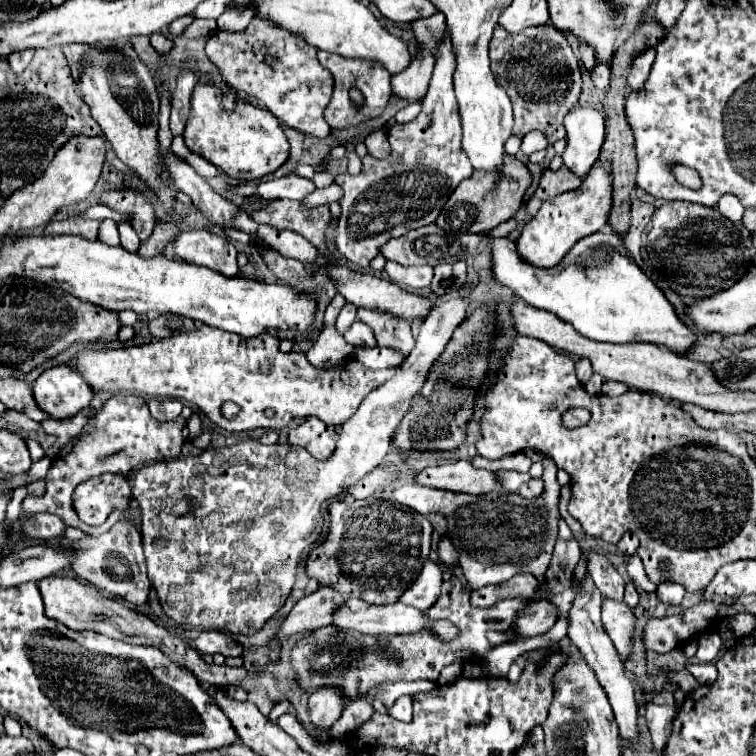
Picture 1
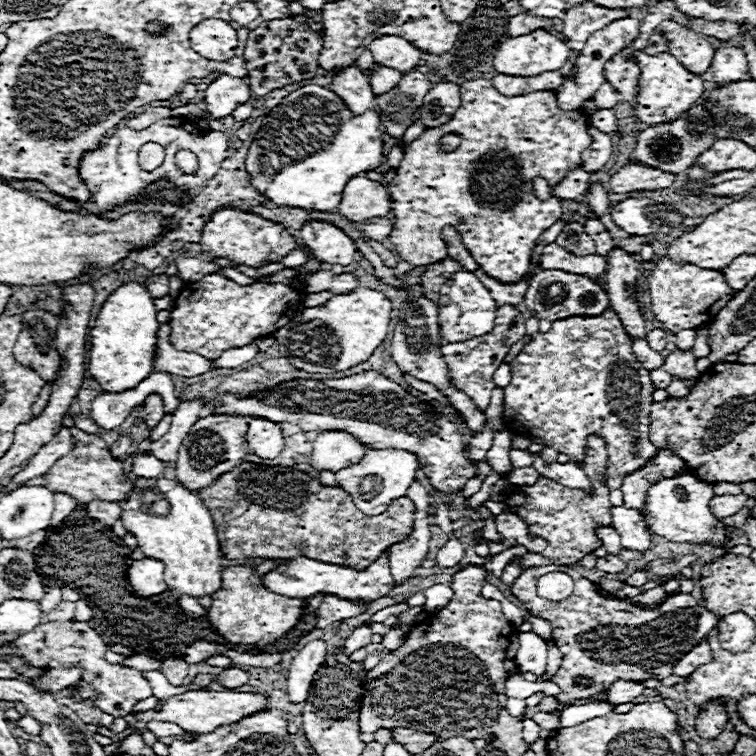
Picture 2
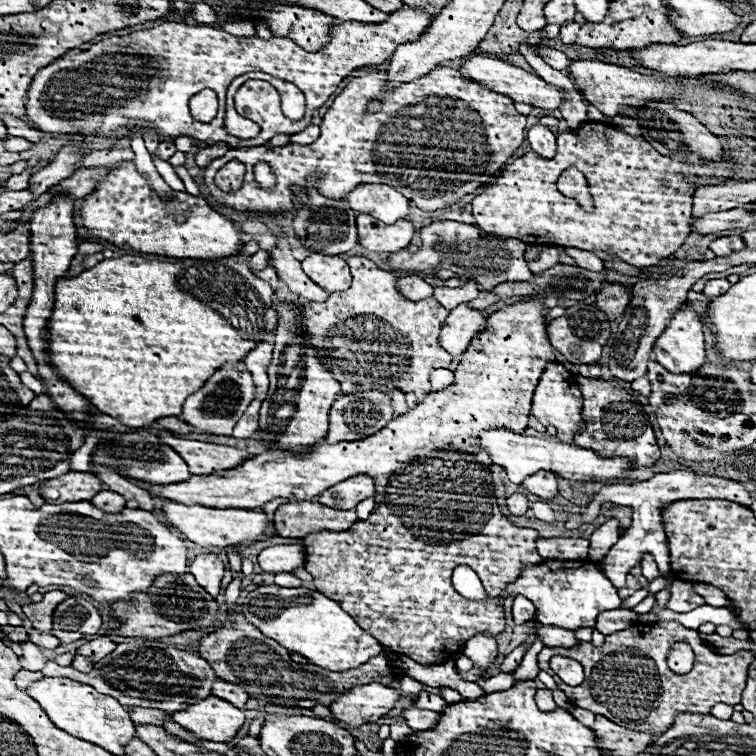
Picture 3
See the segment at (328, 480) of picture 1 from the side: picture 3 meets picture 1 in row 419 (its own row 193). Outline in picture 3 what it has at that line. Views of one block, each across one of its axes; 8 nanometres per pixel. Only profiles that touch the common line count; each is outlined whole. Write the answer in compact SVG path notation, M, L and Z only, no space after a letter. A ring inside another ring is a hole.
M360 184L350 192L348 202L350 208L362 214L372 214L384 224L394 224L396 220L406 218L412 204L402 192L386 184Z

